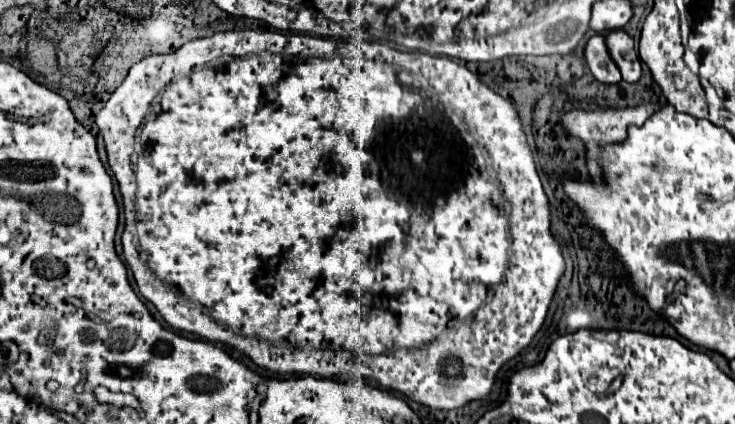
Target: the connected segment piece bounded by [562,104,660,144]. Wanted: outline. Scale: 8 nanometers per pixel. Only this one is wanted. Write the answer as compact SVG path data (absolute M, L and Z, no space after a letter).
M642 104L638 108L626 108L626 110L598 110L598 112L586 112L586 110L572 110L562 116L562 124L568 130L568 134L578 136L584 144L590 140L596 142L618 142L626 138L626 128L630 124L644 124L652 112L656 112L660 104Z

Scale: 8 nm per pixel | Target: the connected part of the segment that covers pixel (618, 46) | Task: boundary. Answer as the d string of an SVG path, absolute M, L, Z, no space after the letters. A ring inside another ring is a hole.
M614 30L606 34L608 50L618 64L622 78L626 82L638 82L640 80L640 58L634 50L634 38L626 34L624 30Z

